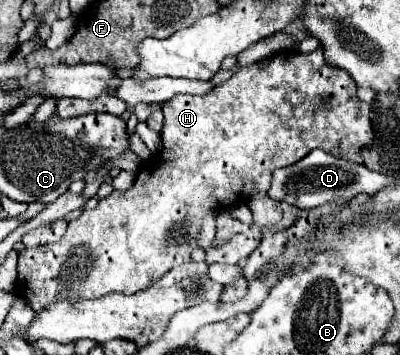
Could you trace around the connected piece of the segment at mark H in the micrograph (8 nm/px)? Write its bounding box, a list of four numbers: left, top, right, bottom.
[16,47,374,313]

